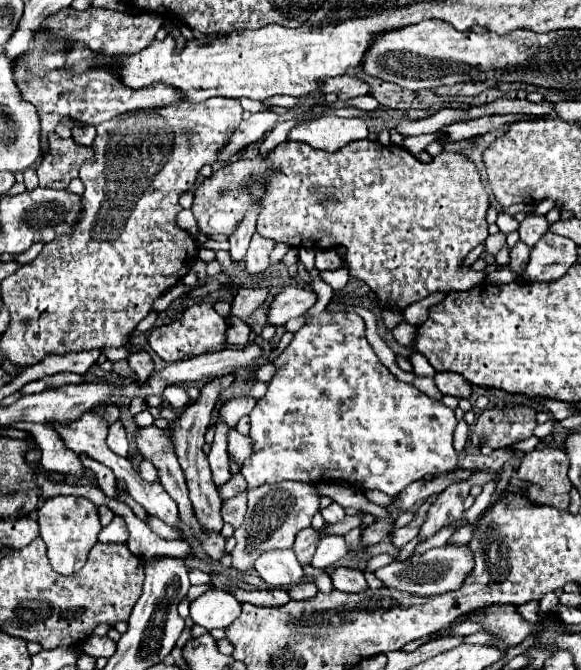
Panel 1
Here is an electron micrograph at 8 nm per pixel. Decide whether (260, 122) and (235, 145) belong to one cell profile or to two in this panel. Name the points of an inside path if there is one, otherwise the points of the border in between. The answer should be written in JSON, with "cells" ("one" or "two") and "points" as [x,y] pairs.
{"cells":"one","points":[[249,137]]}

